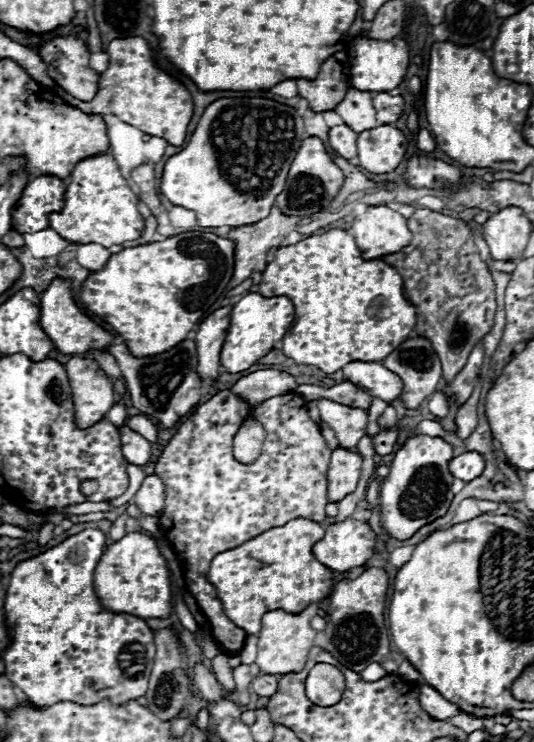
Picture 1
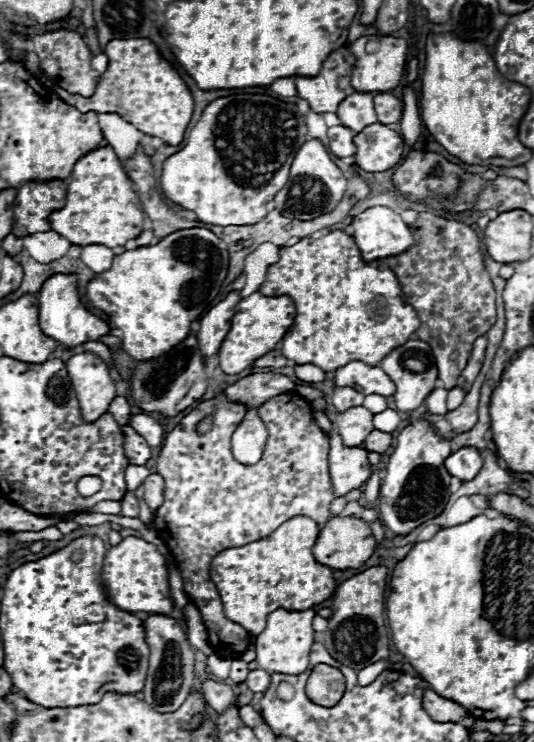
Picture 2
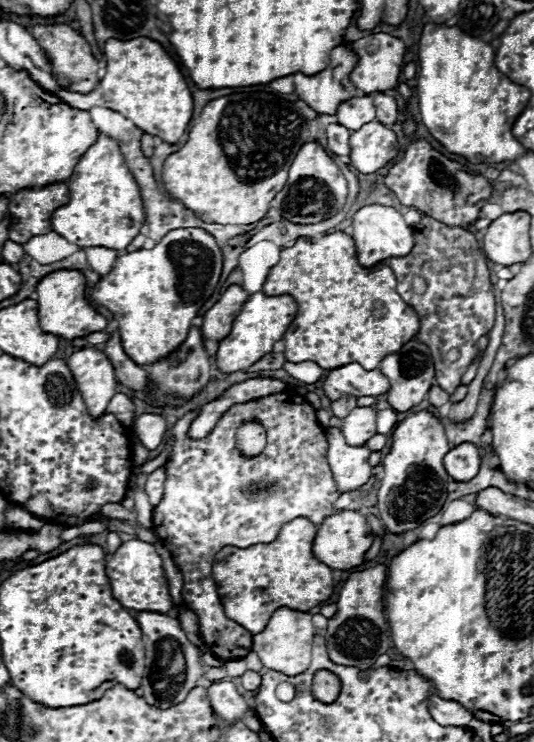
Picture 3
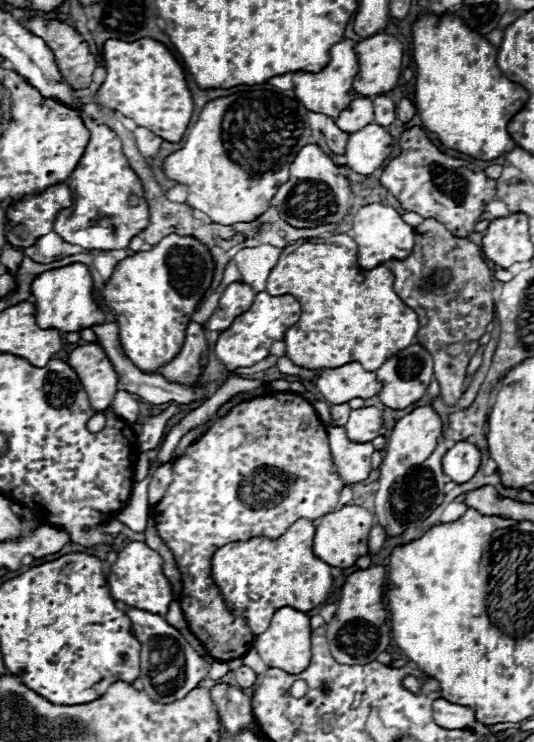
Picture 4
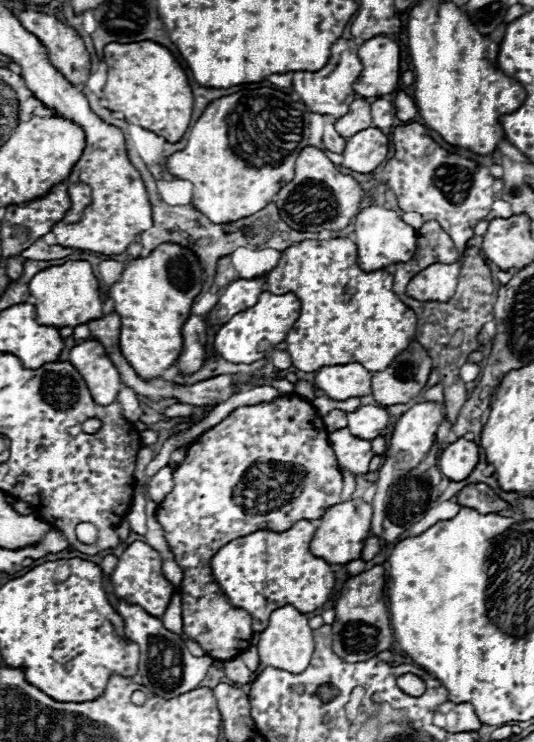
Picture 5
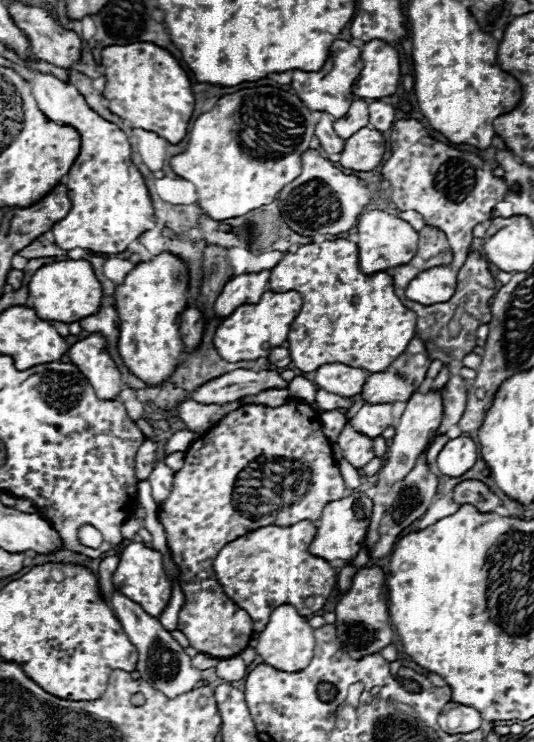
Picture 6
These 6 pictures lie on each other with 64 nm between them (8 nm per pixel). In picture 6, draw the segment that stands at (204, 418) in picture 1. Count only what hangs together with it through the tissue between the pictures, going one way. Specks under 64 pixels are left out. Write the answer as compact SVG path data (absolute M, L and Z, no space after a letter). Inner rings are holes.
M288 400L282 406L270 408L264 404L240 406L224 416L208 432L200 434L184 454L184 466L174 474L174 488L170 496L160 504L158 520L166 530L168 548L172 560L180 568L180 586L184 592L184 606L180 610L178 630L188 638L190 646L212 658L230 658L248 648L252 638L252 618L246 610L238 608L222 590L212 570L212 560L218 550L262 526L292 526L300 520L320 520L328 502L340 500L350 492L344 488L344 480L334 458L330 440L322 434L318 422L318 410L300 400Z

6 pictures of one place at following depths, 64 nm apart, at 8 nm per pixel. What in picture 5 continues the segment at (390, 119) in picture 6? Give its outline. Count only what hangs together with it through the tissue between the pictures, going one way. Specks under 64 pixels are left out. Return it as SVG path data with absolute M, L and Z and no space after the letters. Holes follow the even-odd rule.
M376 98L372 102L372 126L384 130L390 128L396 120L396 108L392 102L384 100L384 98Z

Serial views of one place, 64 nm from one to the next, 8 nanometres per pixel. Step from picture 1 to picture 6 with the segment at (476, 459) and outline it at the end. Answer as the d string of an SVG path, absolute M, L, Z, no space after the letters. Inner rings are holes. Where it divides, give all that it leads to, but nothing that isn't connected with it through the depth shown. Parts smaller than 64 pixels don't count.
M458 436L454 440L448 440L448 444L442 448L436 466L442 476L460 478L464 472L468 472L474 466L476 456L478 456L476 444L466 436Z

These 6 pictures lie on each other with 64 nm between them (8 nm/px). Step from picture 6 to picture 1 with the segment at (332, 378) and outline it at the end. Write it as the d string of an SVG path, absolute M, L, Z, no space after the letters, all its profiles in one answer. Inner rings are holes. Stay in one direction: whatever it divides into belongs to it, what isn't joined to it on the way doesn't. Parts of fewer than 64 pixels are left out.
M350 362L342 368L342 372L348 382L362 386L366 394L376 396L386 404L392 404L394 400L398 400L404 388L404 382L400 380L400 376L384 368L380 362Z

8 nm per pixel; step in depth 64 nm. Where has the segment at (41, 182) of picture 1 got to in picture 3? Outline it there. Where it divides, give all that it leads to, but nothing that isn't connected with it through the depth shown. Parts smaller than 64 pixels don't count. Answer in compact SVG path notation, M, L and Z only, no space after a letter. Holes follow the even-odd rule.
M54 182L42 188L24 188L10 196L10 240L24 244L32 236L50 232L50 216L68 202L68 186Z

